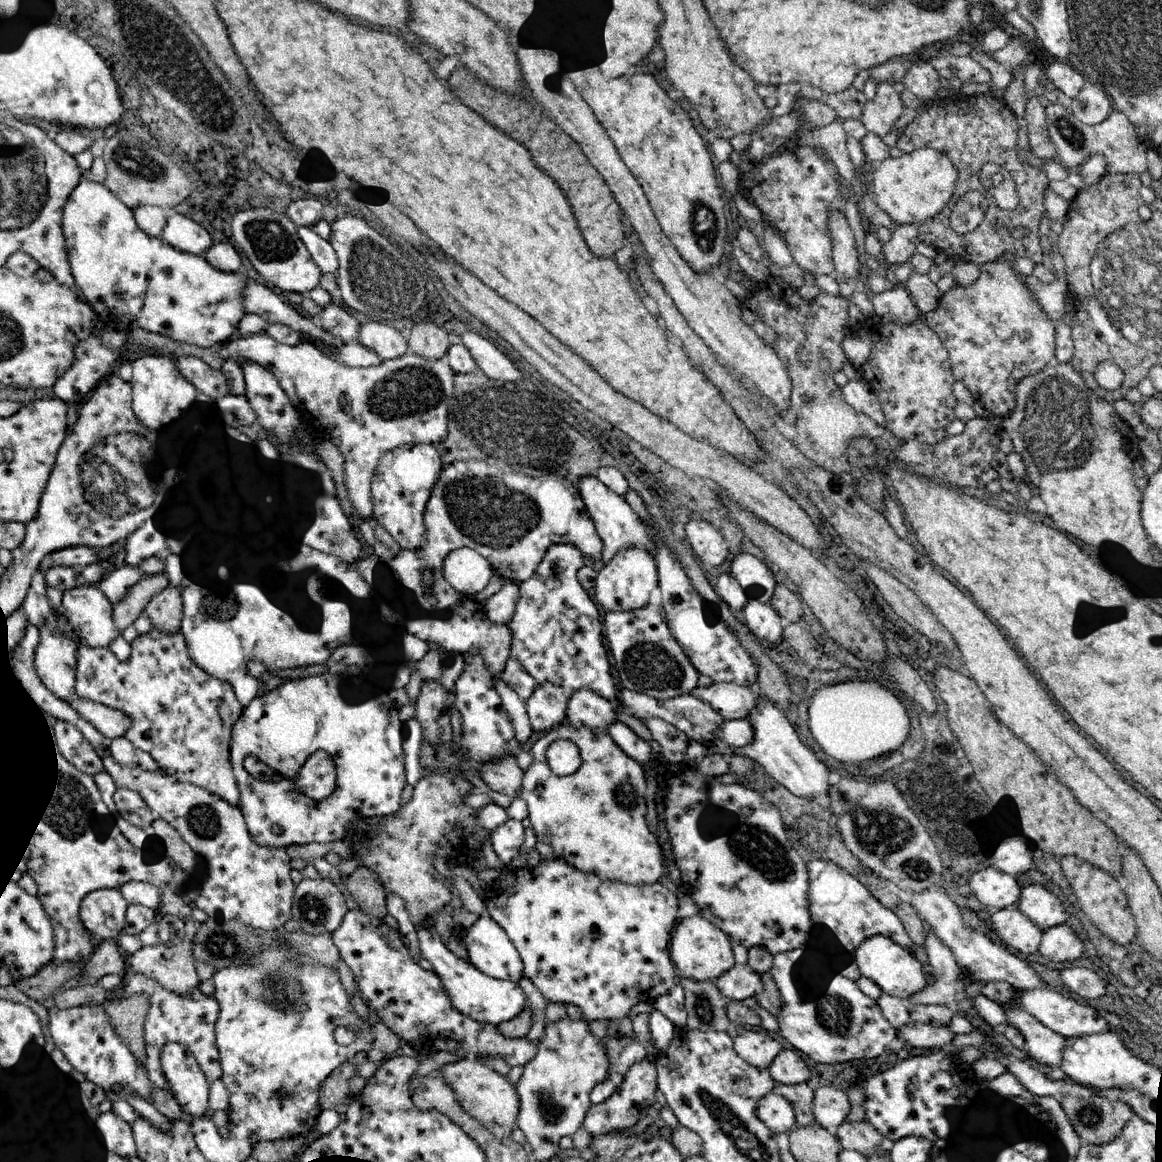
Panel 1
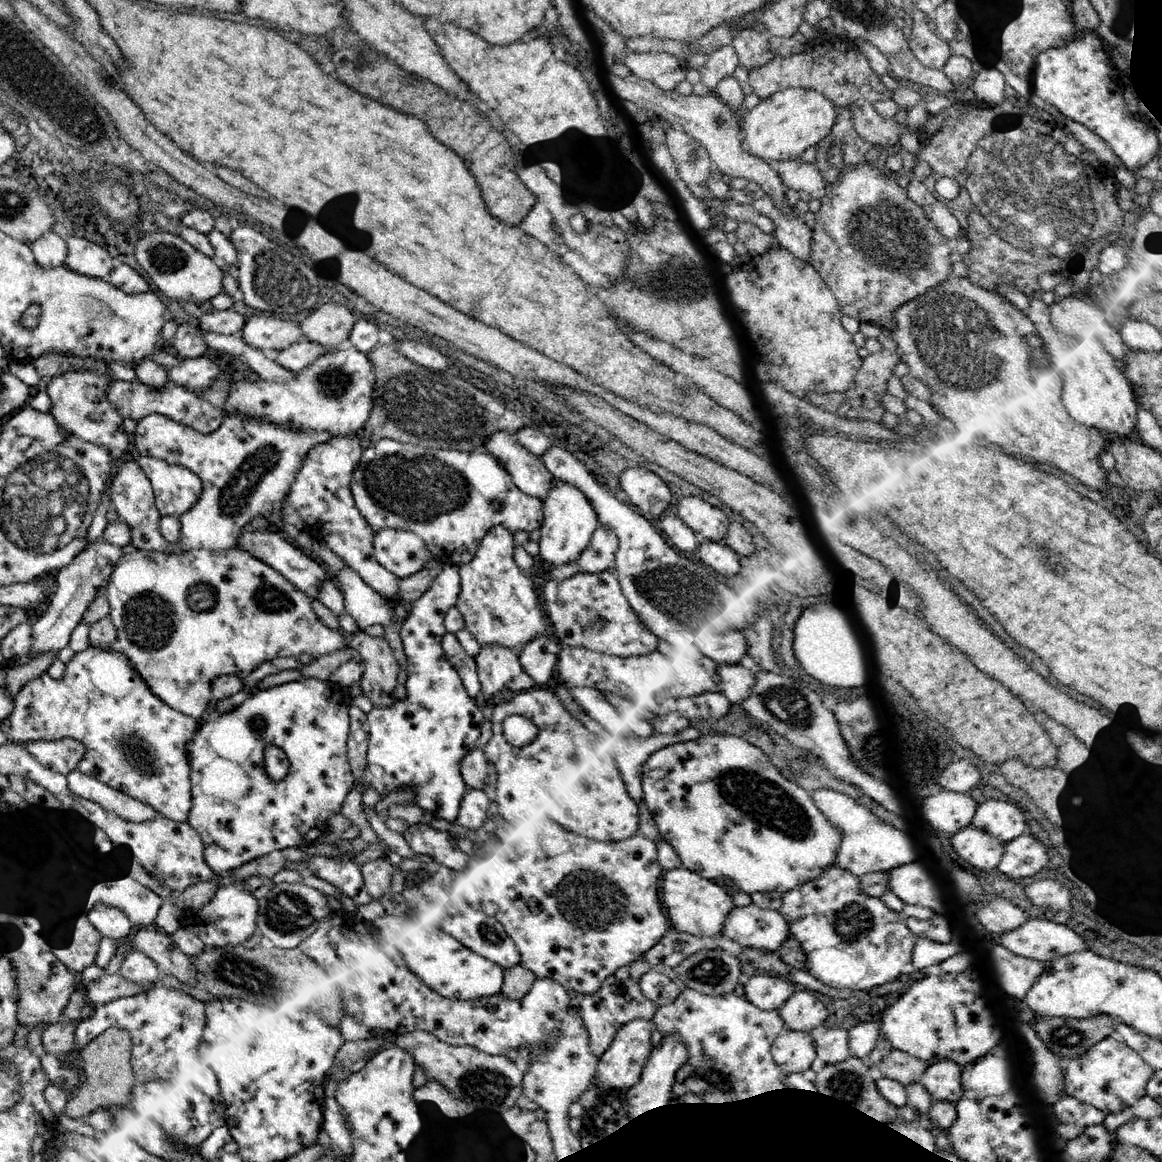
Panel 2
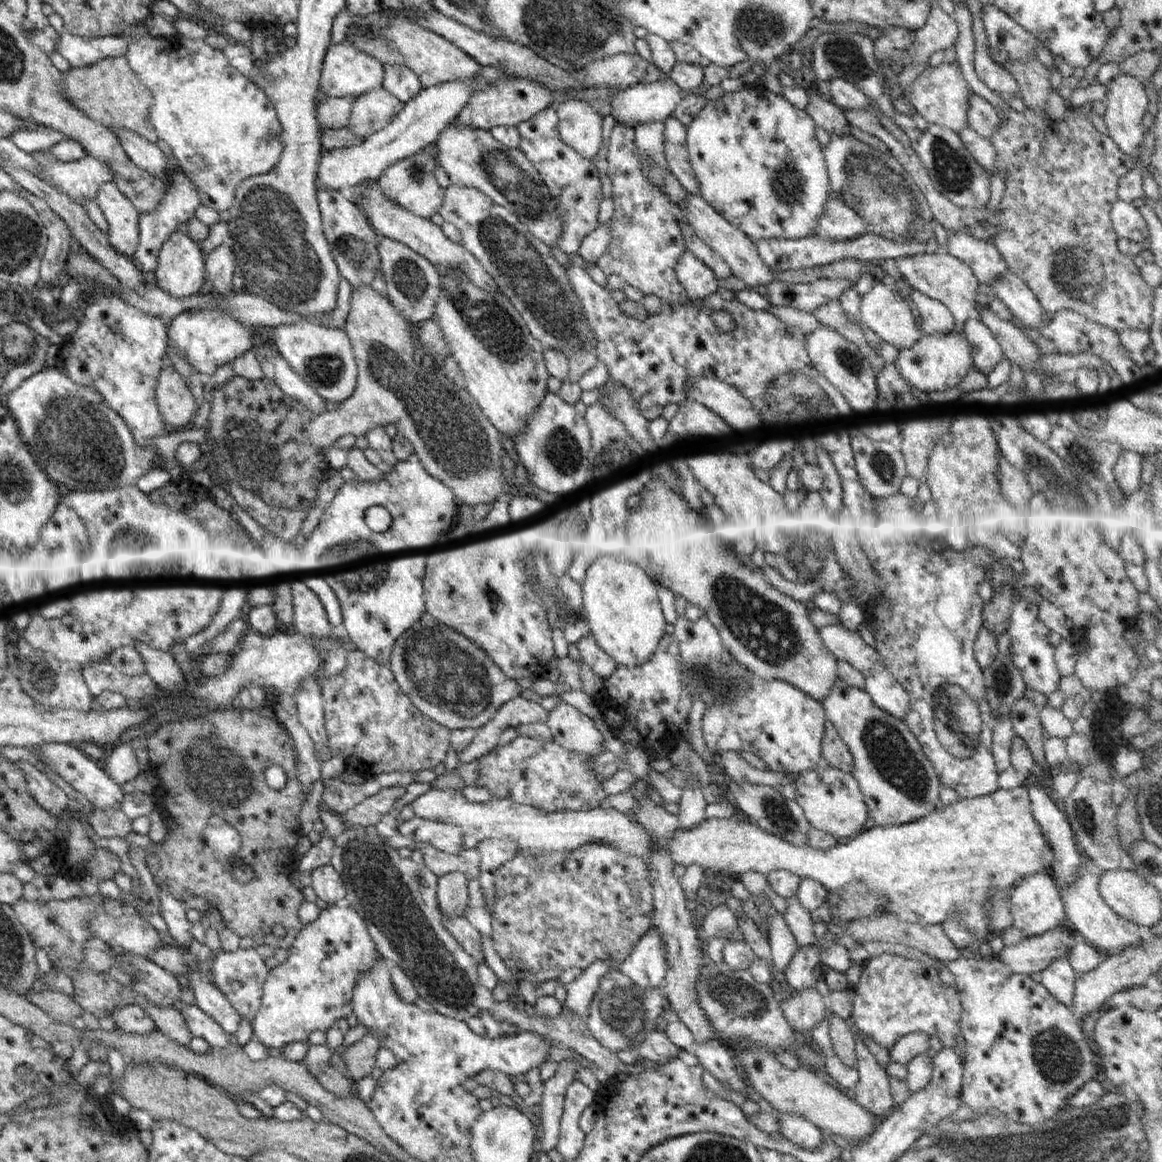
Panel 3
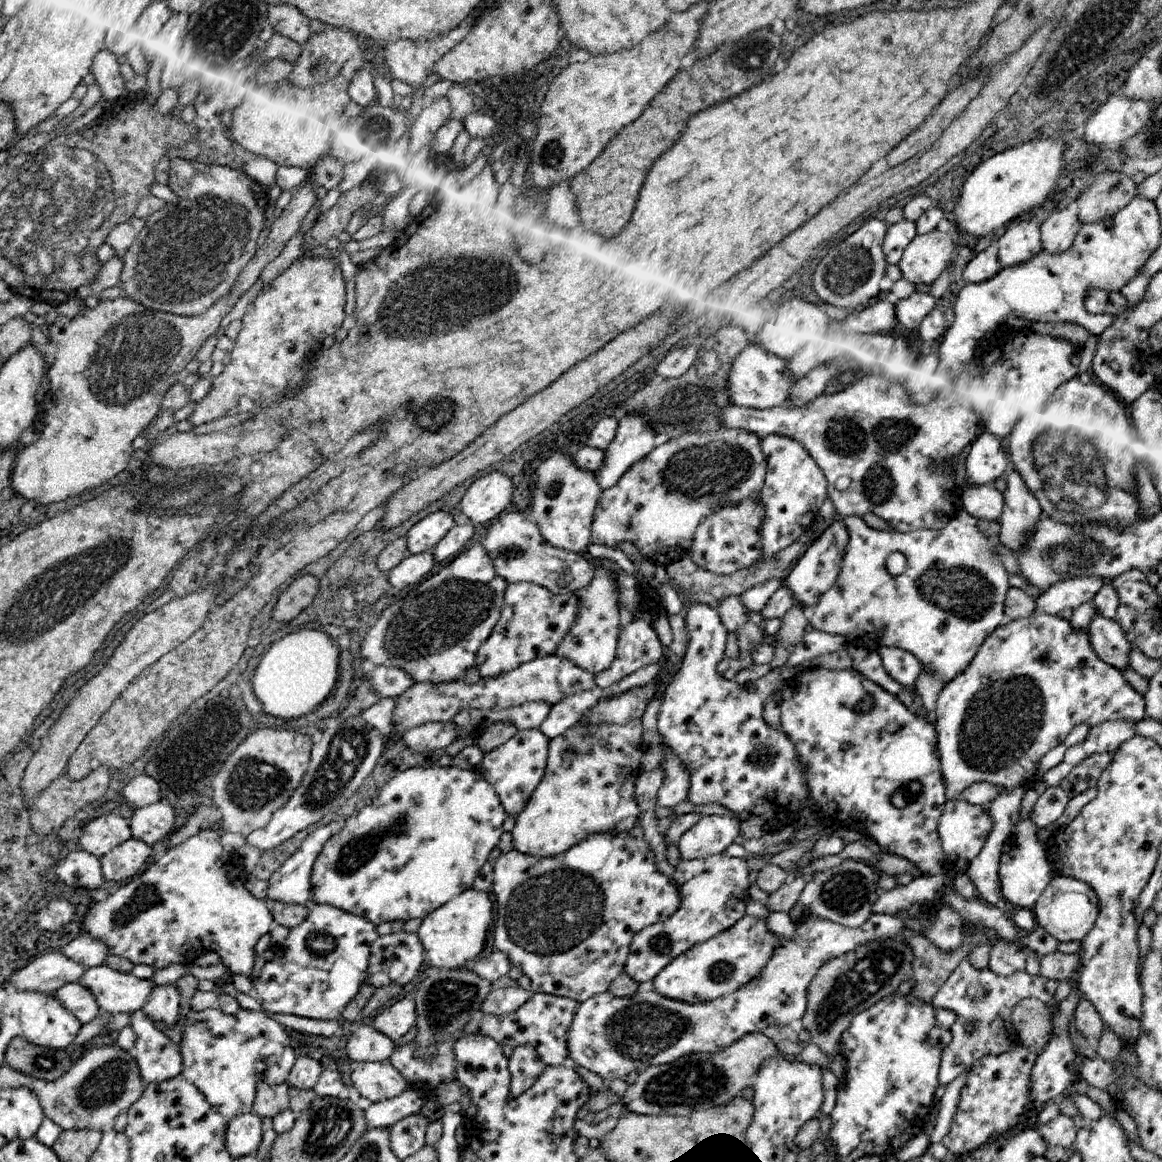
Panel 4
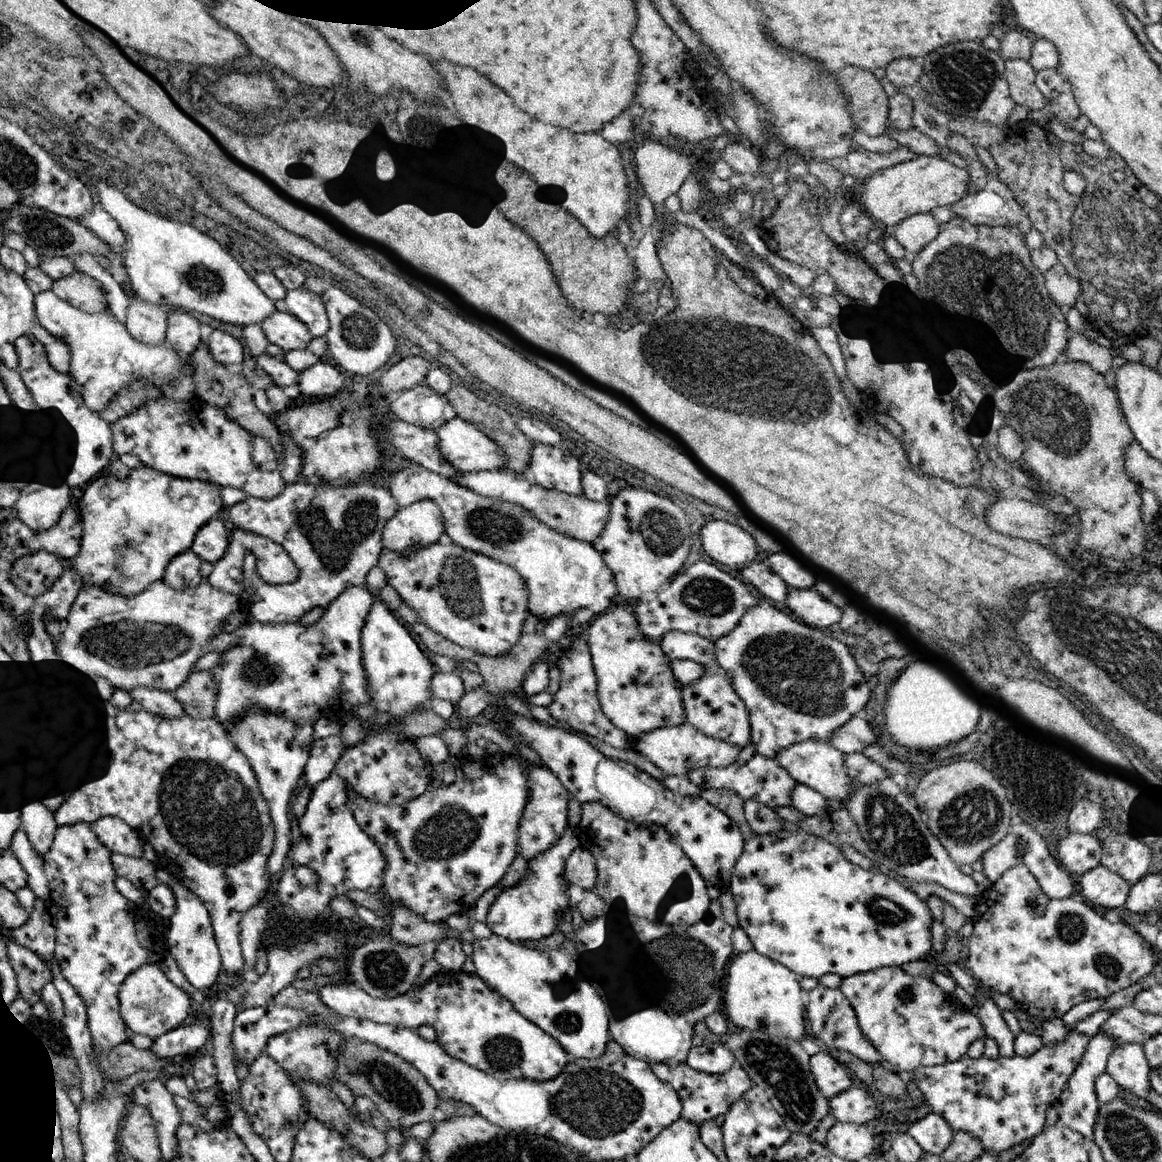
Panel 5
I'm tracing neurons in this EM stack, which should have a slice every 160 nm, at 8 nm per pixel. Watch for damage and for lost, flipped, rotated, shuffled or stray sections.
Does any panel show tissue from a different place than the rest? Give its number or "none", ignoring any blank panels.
3

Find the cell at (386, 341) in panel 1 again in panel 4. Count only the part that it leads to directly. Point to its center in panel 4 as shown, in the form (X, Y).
(880, 317)

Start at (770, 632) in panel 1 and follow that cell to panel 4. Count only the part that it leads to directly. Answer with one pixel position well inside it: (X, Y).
(415, 567)

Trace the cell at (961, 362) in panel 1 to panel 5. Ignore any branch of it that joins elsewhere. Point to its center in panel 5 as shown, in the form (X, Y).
(987, 301)

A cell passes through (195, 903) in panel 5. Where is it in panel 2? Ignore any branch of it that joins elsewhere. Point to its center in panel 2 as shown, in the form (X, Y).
(110, 922)

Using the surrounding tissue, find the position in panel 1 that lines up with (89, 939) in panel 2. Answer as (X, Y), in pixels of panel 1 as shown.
(115, 909)

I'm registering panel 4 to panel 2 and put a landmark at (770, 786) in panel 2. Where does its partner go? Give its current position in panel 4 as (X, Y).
(386, 811)

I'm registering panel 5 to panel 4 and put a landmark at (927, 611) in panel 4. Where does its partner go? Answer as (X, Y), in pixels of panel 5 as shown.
(281, 695)

